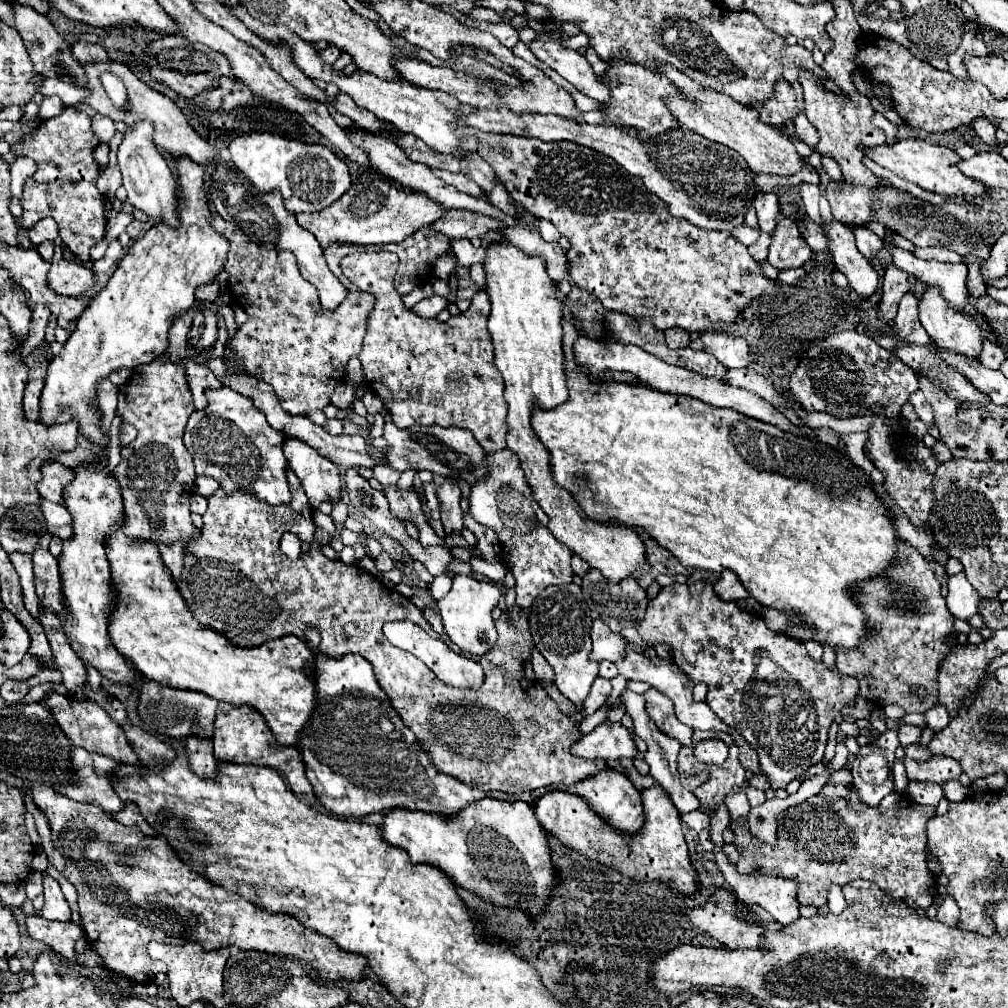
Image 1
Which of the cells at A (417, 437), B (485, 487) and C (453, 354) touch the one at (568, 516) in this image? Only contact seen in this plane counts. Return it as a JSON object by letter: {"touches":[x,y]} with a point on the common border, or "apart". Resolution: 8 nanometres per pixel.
{"A":"apart","B":{"touches":[537,502]},"C":{"touches":[496,366]}}

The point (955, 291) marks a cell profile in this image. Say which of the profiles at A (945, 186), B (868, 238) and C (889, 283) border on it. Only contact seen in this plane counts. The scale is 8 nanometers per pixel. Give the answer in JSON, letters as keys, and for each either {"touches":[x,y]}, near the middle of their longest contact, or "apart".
{"A":"apart","B":{"touches":[879,250]},"C":{"touches":[899,268]}}

